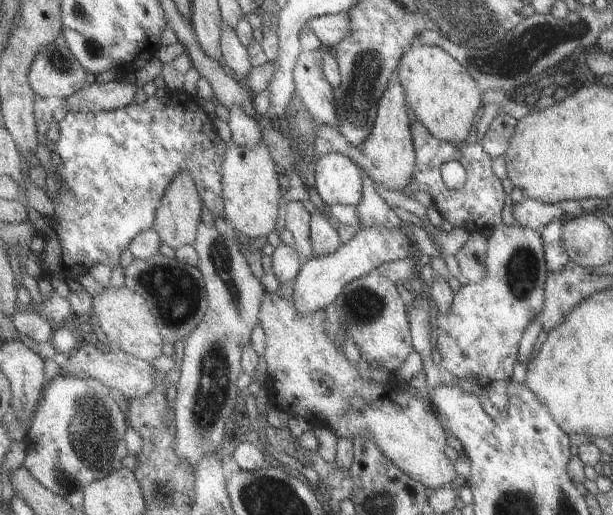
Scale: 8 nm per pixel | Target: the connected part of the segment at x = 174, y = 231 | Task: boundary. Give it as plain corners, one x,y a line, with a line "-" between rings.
182,170
170,182
160,200
154,224
162,243
172,249
192,245
198,235
202,203
193,177

